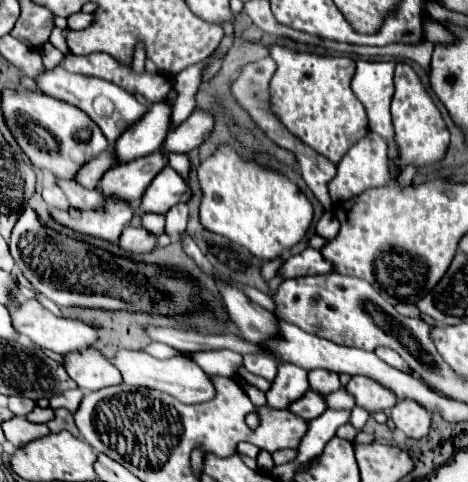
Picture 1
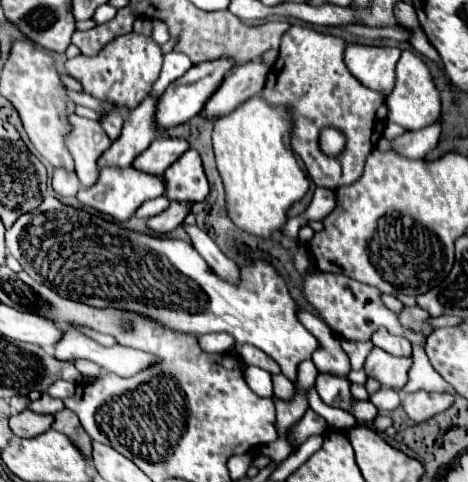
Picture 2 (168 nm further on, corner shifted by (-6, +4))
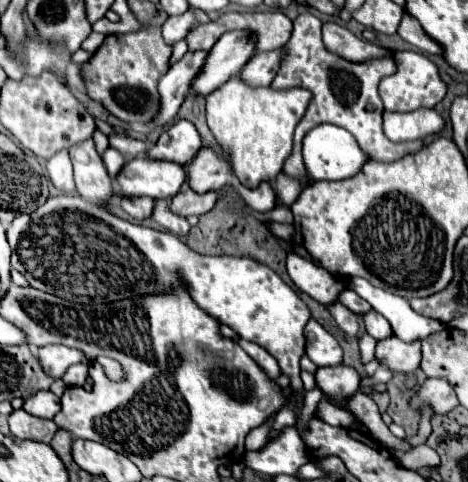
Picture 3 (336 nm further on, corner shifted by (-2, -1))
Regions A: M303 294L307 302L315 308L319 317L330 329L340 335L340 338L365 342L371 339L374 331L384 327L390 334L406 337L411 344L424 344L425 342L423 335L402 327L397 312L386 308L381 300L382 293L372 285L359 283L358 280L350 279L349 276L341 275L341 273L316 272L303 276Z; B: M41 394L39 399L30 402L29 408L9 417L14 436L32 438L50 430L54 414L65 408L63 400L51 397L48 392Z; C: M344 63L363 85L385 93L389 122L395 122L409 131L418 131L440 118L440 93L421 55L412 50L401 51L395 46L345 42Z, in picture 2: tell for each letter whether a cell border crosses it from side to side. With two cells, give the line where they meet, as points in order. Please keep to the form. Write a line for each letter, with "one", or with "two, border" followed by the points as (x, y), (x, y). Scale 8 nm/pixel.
A: one
B: two, border (29, 407), (35, 412), (53, 415)
C: two, border (401, 51), (394, 68), (393, 86), (386, 95)

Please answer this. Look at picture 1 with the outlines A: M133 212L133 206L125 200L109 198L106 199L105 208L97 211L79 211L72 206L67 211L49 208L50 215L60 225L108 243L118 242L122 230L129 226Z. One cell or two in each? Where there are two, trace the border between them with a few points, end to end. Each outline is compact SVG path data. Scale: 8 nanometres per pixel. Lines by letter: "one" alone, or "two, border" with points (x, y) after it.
A: one

